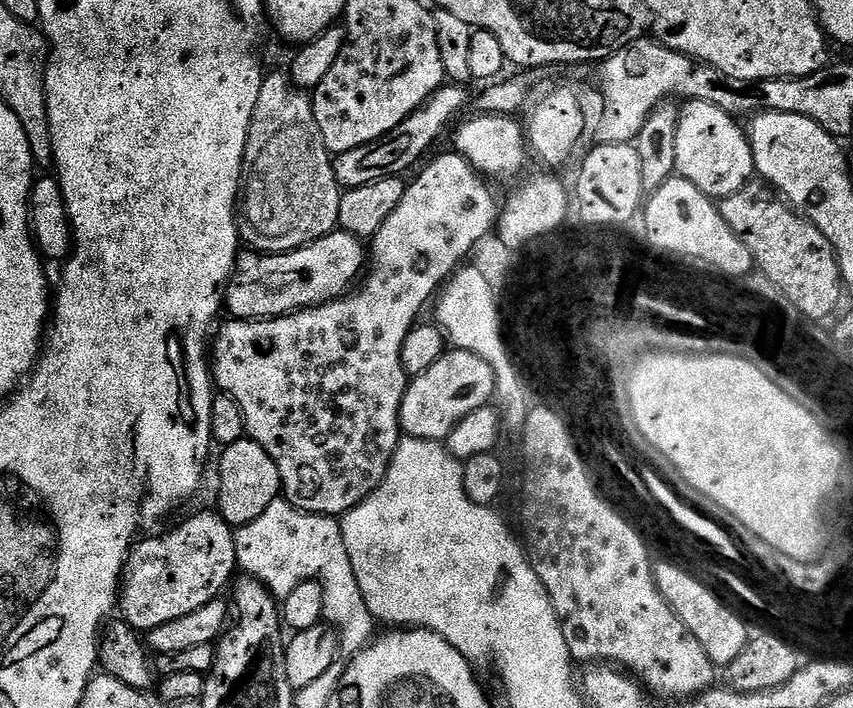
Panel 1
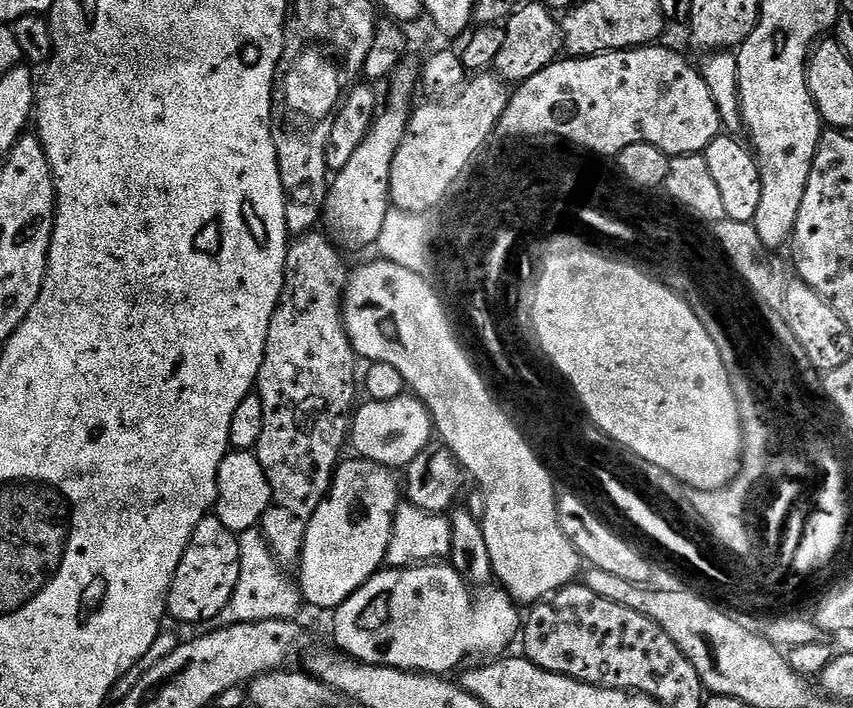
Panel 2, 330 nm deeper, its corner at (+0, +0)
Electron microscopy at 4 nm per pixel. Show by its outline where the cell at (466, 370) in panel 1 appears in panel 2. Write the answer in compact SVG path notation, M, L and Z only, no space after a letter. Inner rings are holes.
M405 394L398 398L390 398L390 402L368 400L355 409L352 417L350 448L356 451L353 453L361 460L369 460L375 464L382 465L384 468L393 470L399 470L399 468L400 470L407 469L408 464L414 462L414 458L418 458L418 454L422 454L422 450L427 444L433 443L433 440L434 425L432 416L428 413L427 406L415 394Z

